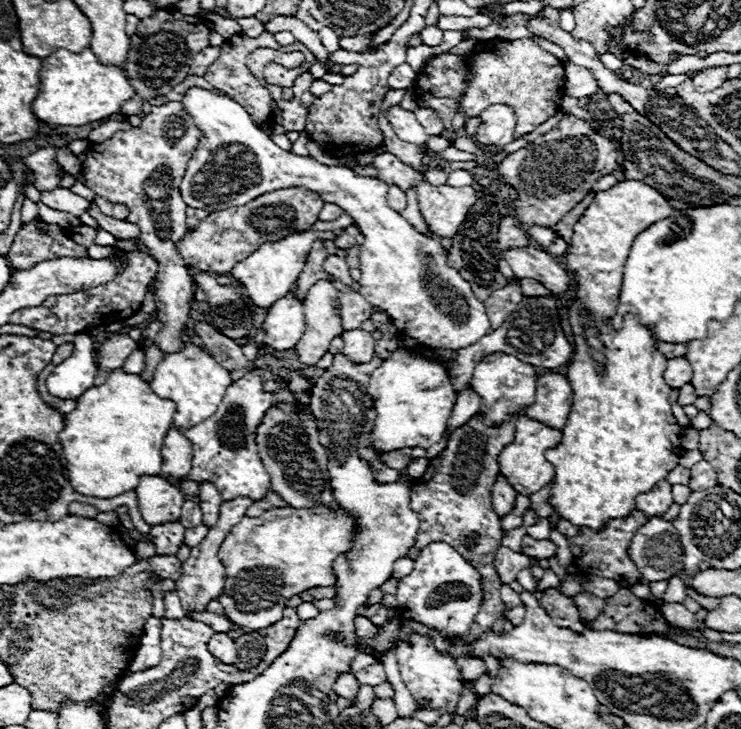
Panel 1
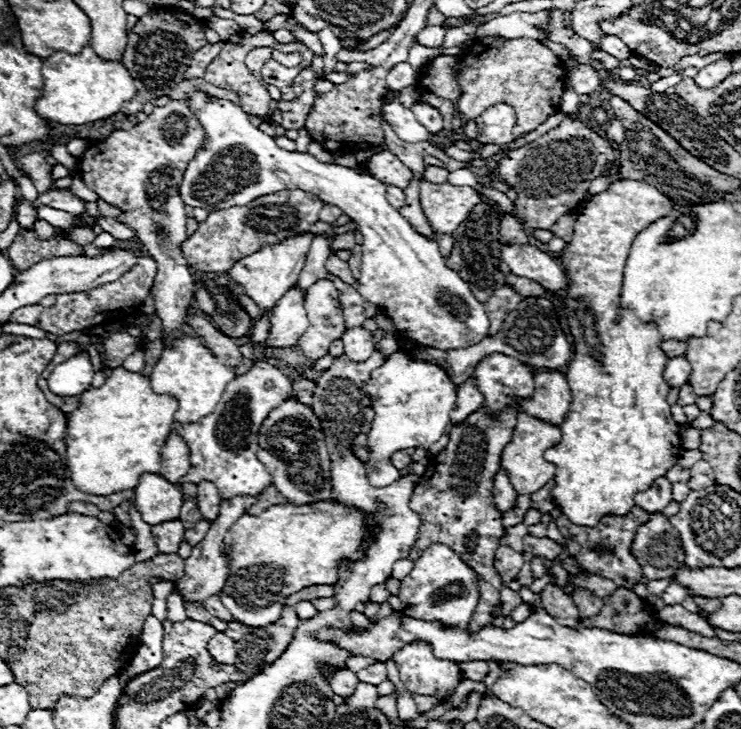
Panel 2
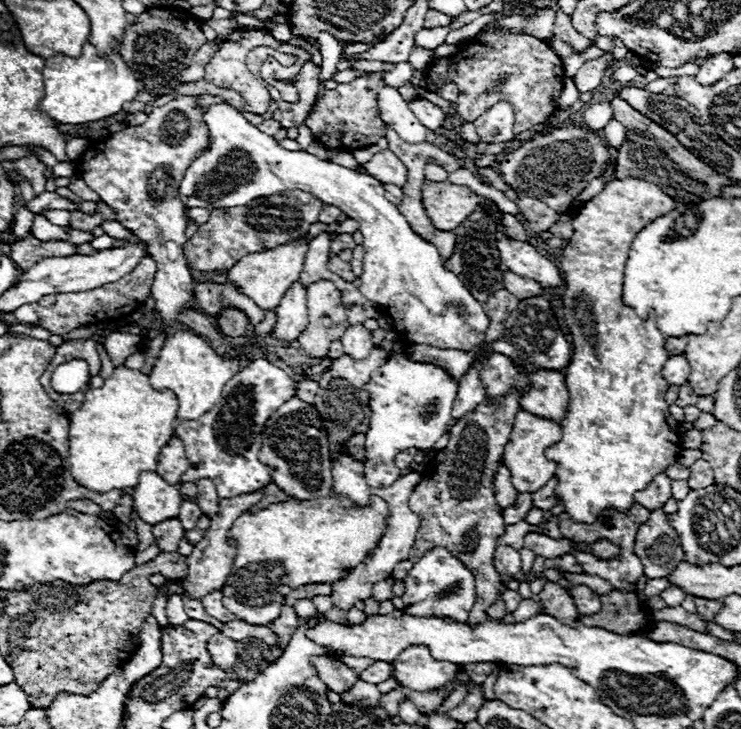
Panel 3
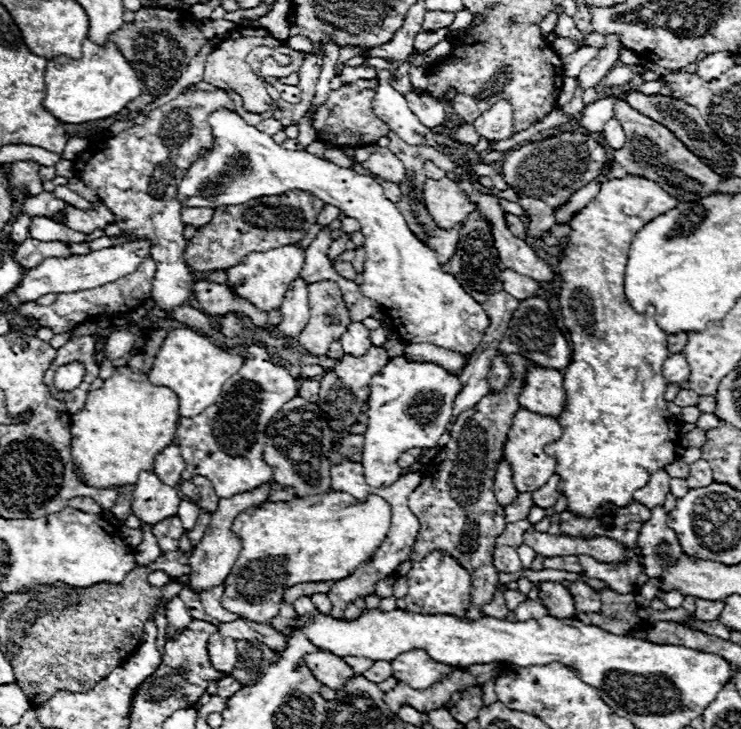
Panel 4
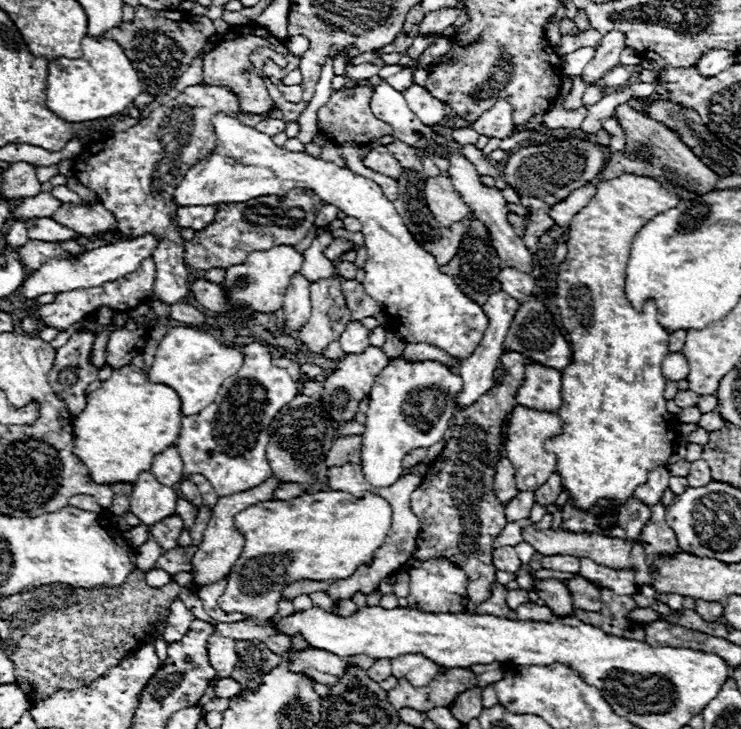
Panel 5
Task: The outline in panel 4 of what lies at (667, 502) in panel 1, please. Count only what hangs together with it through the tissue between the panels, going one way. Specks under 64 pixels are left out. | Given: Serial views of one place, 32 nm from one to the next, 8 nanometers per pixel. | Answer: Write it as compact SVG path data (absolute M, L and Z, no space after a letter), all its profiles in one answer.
M660 470L652 476L652 480L644 488L634 492L634 500L652 510L664 504L668 492L670 492L670 476L664 470Z

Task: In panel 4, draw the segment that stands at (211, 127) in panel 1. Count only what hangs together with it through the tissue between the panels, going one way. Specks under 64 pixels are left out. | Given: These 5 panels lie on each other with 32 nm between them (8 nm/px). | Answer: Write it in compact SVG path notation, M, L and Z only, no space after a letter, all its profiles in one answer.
M218 108L208 116L208 124L212 128L214 146L202 158L198 158L186 172L184 180L178 186L178 198L184 206L202 206L202 208L220 208L220 206L236 206L246 204L248 200L260 196L278 196L288 190L306 190L318 196L322 202L340 208L346 216L356 218L360 222L360 230L364 234L364 272L360 290L370 300L384 306L384 312L396 322L394 330L406 342L428 342L446 350L456 352L472 352L484 338L484 330L488 328L488 316L482 306L462 288L462 284L448 272L442 270L436 252L426 246L406 224L404 216L398 212L396 204L392 204L384 196L384 188L370 176L358 174L350 168L336 166L328 160L316 158L304 150L286 150L278 146L272 136L260 132L258 128L246 124L236 112L226 108Z

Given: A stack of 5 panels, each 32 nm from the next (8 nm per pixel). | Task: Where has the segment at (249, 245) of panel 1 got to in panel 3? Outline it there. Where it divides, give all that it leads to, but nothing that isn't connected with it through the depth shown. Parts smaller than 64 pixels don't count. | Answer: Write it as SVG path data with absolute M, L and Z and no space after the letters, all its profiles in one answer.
M280 192L274 196L262 196L240 208L212 210L208 222L200 224L198 232L184 244L184 256L190 268L200 272L226 272L236 260L260 252L264 248L286 244L292 238L308 234L308 228L318 222L318 214L324 202L308 192Z

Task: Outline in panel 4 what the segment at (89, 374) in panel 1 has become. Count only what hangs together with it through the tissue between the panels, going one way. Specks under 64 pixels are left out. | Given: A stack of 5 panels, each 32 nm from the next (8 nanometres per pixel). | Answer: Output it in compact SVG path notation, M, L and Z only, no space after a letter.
M82 362L64 364L54 372L54 386L58 390L66 390L66 392L74 390L82 384L82 380L84 380L84 364Z

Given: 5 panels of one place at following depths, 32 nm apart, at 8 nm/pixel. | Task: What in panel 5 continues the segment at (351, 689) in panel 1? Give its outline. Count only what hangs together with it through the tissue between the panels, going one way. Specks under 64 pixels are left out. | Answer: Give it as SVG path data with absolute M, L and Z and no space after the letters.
M308 650L292 662L292 672L304 672L320 684L336 686L338 680L348 672L348 664L340 656L326 650Z

